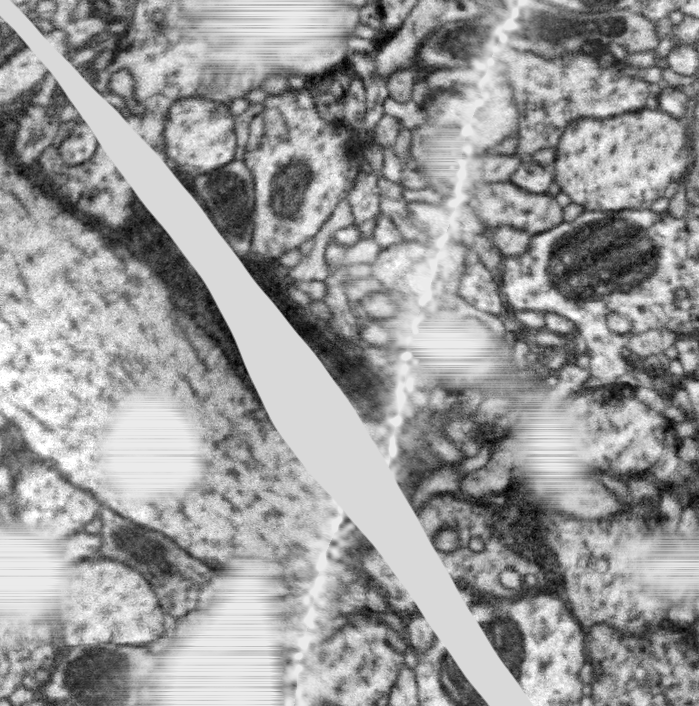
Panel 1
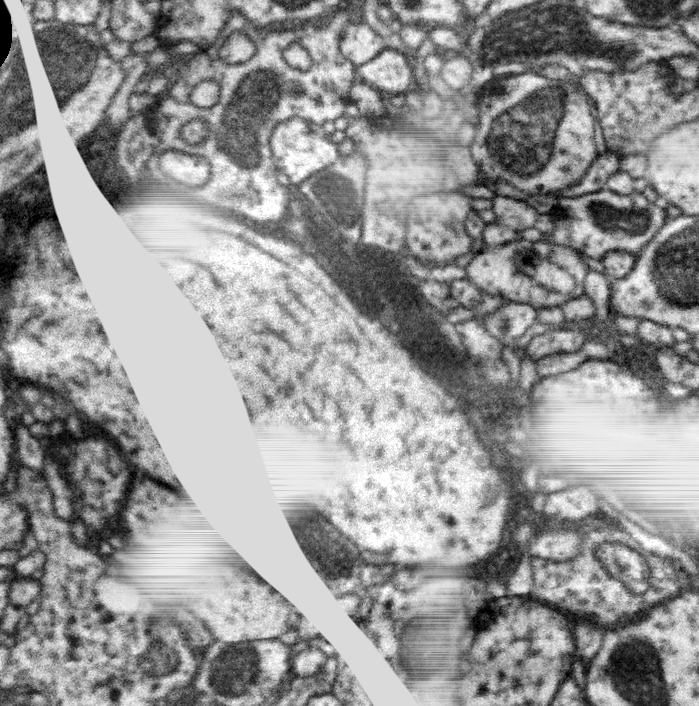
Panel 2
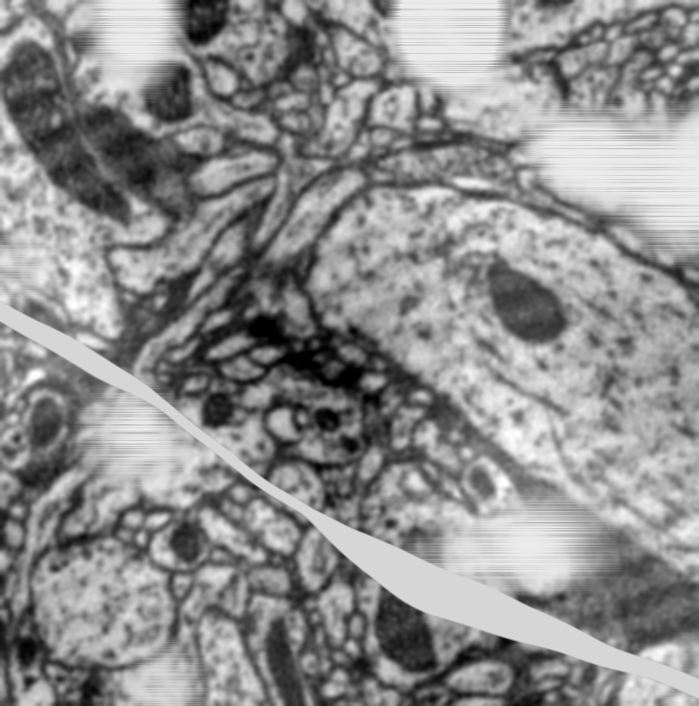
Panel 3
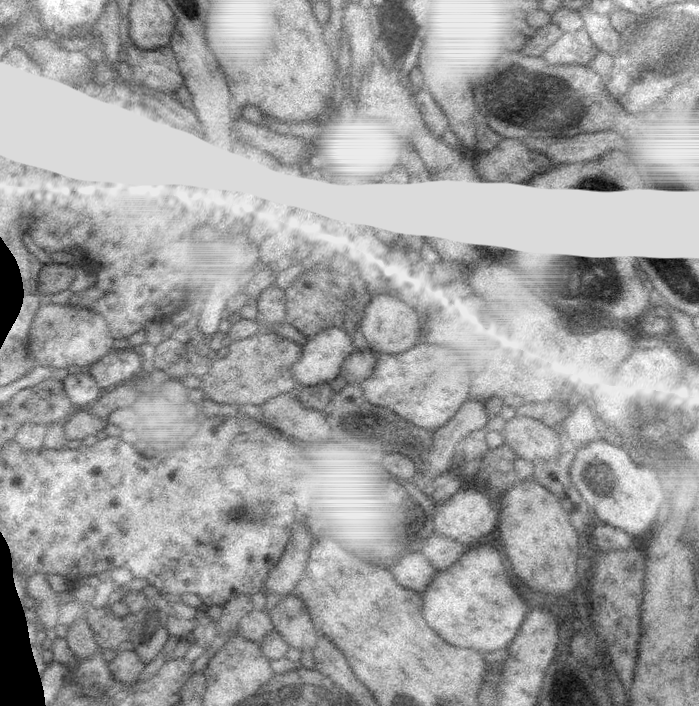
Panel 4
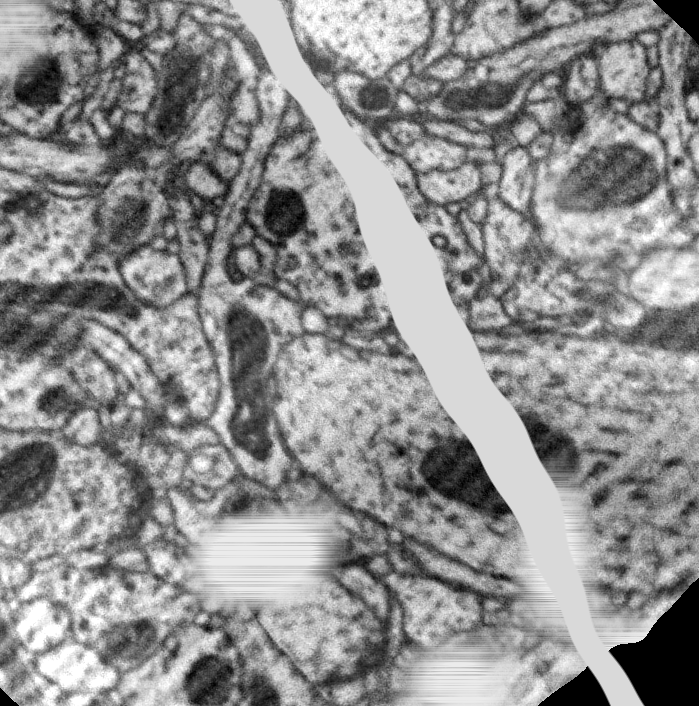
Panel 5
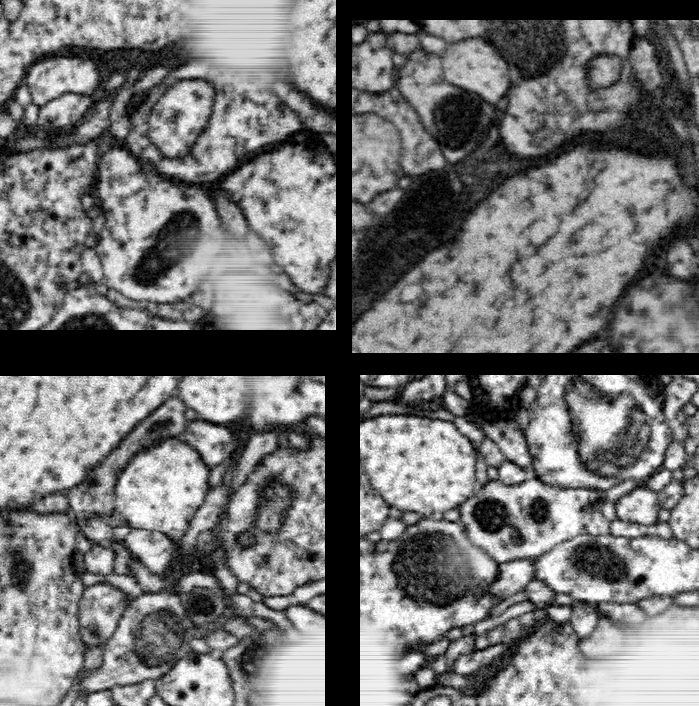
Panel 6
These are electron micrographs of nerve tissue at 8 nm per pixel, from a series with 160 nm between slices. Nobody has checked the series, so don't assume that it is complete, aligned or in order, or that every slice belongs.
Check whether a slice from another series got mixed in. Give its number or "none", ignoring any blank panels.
4

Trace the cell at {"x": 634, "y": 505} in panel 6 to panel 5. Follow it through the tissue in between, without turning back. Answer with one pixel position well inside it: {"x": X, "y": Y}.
{"x": 433, "y": 152}

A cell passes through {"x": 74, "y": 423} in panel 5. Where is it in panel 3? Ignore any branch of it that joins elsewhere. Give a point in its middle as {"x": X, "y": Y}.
{"x": 222, "y": 82}

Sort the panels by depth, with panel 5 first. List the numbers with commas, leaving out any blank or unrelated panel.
5, 3, 1, 2, 6

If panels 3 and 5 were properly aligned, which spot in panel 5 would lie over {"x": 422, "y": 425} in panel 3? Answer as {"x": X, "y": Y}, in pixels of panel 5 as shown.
{"x": 496, "y": 304}

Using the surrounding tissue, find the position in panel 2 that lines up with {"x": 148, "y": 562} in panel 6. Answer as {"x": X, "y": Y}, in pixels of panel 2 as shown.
{"x": 267, "y": 668}

